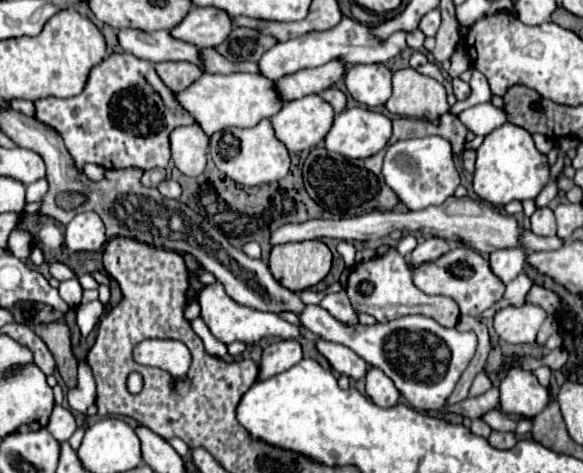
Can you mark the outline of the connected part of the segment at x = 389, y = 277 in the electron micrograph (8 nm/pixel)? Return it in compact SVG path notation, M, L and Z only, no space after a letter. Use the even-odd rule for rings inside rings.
M390 247L384 255L376 255L374 259L370 259L366 263L358 263L350 271L346 291L348 291L348 297L350 297L352 307L356 311L374 315L382 323L390 321L392 317L402 317L402 315L408 315L408 313L420 313L420 315L432 317L434 321L438 321L444 327L454 327L458 323L458 317L460 317L458 305L452 297L426 295L412 283L408 263L396 251L396 247Z

